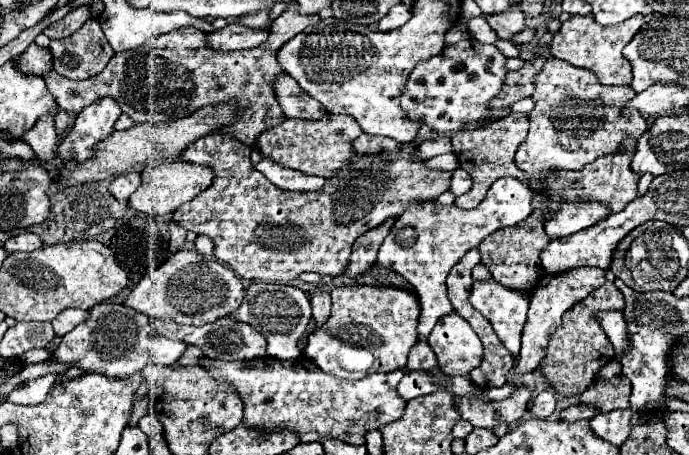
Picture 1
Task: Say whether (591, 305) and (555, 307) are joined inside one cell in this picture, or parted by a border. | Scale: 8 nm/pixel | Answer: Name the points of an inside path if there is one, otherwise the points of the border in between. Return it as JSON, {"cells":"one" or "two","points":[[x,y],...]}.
{"cells":"two","points":[[538,369],[542,358],[545,356],[552,334],[560,327],[562,316],[576,302],[586,298],[590,292],[600,288],[607,281]]}

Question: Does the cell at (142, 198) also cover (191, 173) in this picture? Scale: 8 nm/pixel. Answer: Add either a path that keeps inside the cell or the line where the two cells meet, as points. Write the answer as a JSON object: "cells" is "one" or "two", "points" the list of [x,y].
{"cells":"one","points":[[152,186]]}

